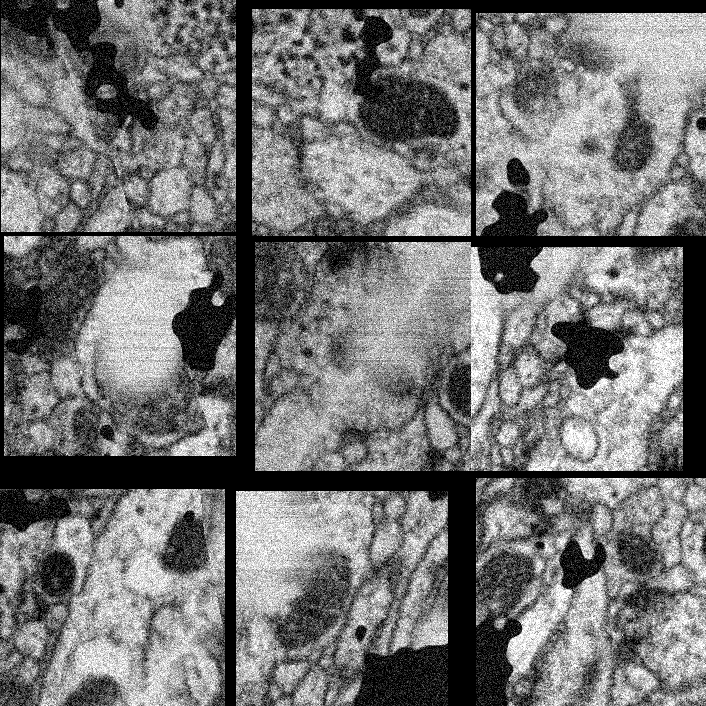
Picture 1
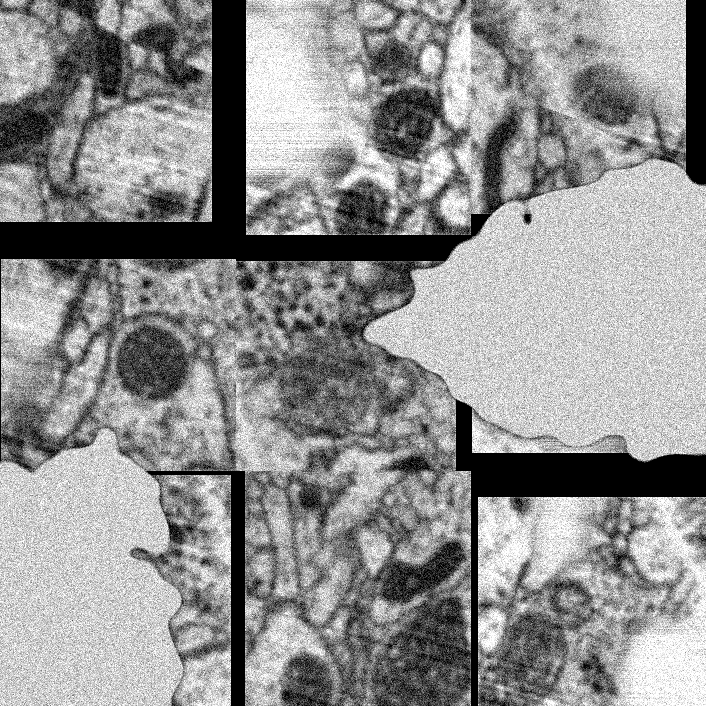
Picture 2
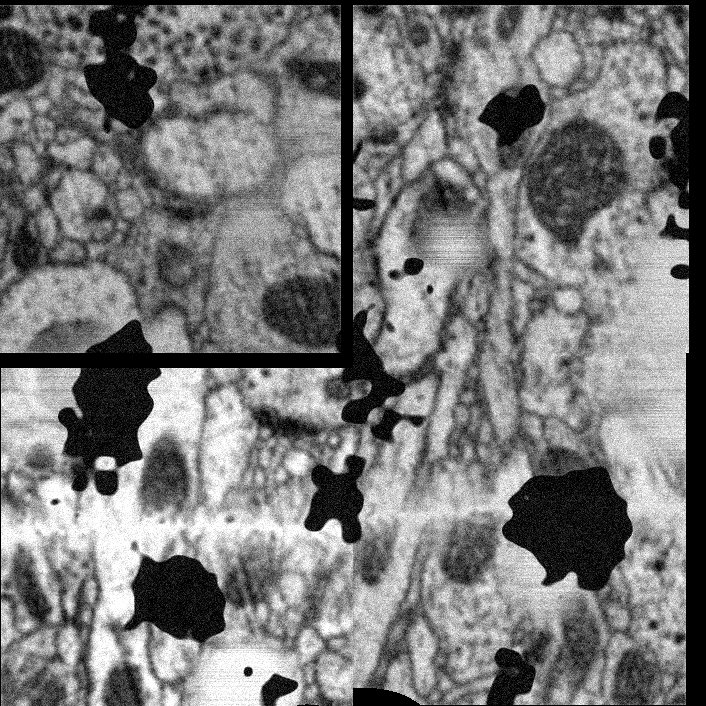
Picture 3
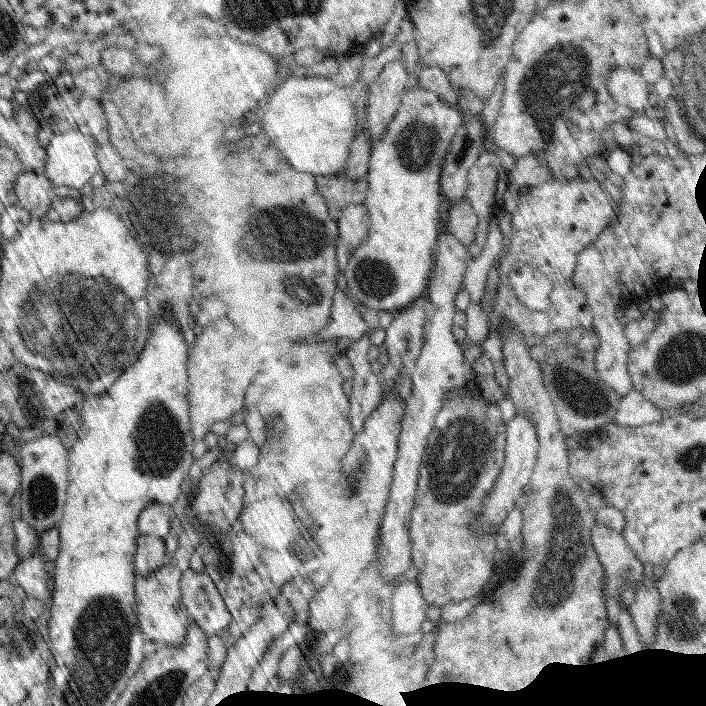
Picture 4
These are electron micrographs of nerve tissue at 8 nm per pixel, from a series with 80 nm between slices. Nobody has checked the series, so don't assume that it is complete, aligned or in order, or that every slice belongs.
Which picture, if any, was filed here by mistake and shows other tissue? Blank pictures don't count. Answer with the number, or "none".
none

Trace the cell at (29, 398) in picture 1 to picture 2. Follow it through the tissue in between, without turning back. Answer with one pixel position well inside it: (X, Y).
(345, 32)

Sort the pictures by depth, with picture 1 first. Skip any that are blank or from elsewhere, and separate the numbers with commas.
1, 4, 3, 2

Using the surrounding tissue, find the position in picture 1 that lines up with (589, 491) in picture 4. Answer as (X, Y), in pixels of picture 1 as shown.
(619, 646)

